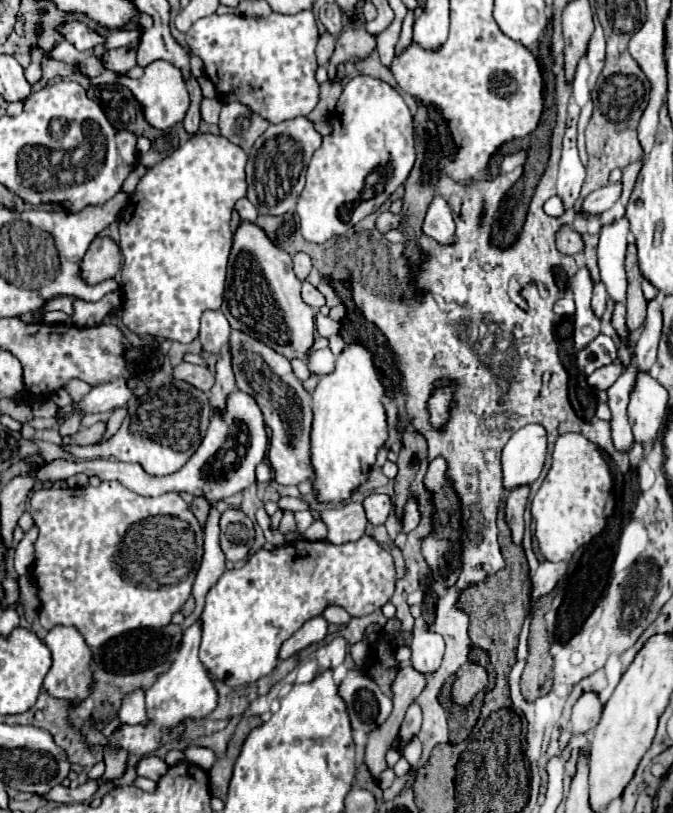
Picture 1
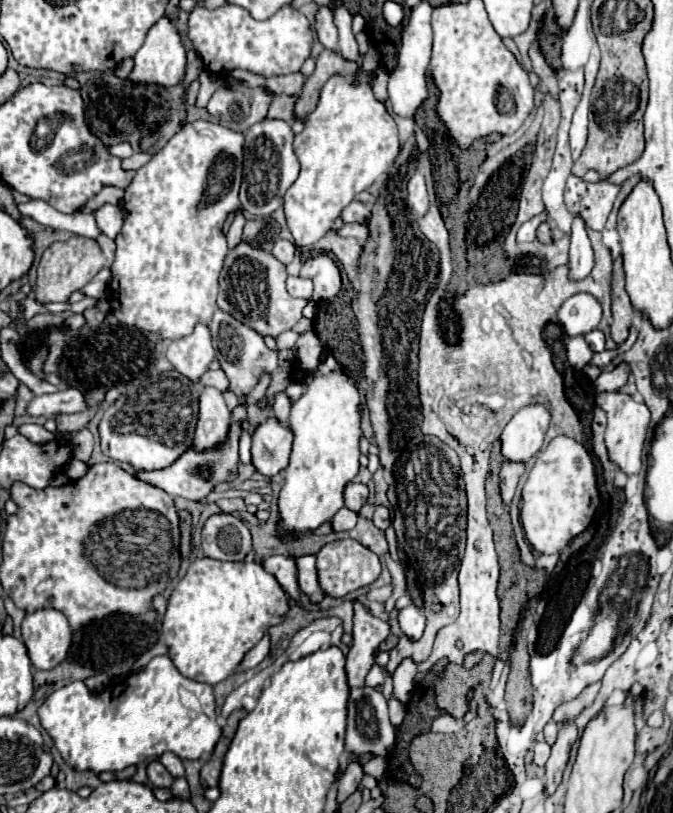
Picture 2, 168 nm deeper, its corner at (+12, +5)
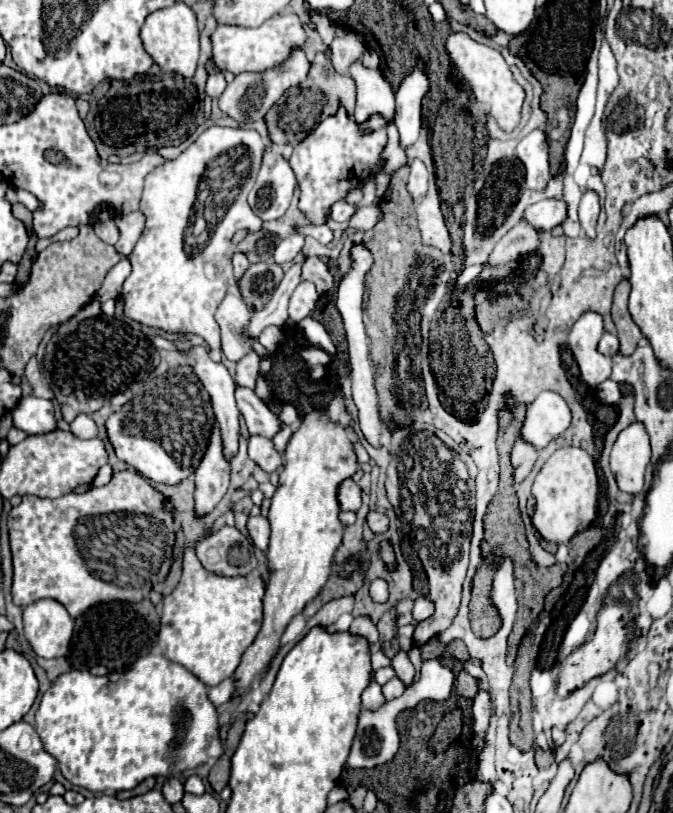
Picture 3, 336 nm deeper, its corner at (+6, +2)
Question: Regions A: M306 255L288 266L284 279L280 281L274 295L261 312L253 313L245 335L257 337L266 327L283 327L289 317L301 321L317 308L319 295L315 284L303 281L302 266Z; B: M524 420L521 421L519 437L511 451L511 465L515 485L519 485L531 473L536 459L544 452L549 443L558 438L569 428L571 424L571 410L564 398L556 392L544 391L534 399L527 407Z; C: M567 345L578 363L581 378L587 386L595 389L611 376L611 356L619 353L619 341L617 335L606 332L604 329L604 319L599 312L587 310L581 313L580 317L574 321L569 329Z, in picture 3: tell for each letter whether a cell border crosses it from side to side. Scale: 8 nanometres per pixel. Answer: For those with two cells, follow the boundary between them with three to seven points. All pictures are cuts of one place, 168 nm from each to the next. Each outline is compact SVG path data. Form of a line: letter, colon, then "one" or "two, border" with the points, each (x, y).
A: two, border (303, 281), (293, 290), (288, 298), (289, 316)
B: two, border (518, 437), (530, 443), (540, 452)
C: two, border (605, 331), (597, 342), (596, 349), (603, 355), (610, 357)

